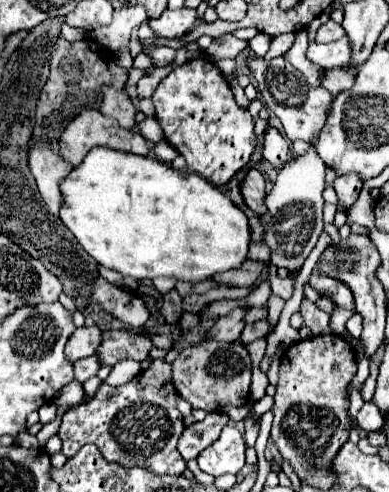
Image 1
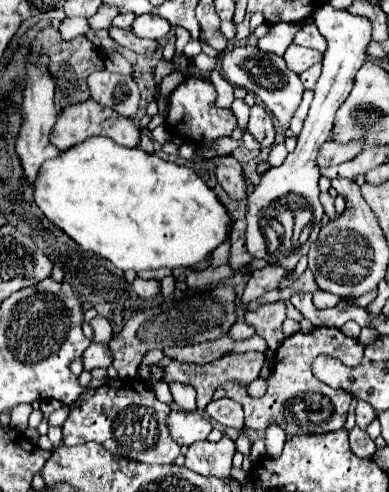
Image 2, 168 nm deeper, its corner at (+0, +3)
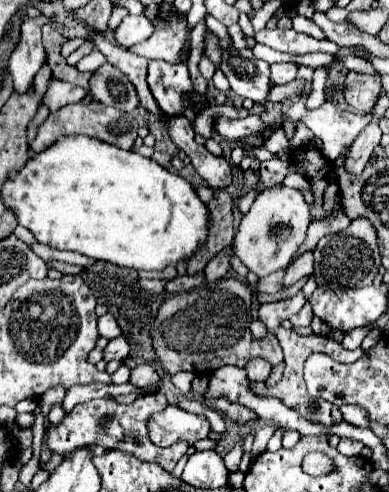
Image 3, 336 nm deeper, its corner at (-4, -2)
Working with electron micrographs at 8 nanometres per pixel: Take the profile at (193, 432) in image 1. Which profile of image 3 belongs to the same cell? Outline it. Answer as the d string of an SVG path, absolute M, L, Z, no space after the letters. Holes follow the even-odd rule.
M167 405L167 409L151 415L147 429L151 443L159 447L169 447L177 441L187 441L193 445L195 441L207 437L209 421L205 415L193 415L177 405Z

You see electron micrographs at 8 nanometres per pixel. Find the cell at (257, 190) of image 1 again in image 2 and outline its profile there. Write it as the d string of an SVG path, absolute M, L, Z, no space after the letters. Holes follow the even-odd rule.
M223 156L217 162L217 180L221 188L231 196L231 200L247 198L247 182L243 176L243 166L233 156Z

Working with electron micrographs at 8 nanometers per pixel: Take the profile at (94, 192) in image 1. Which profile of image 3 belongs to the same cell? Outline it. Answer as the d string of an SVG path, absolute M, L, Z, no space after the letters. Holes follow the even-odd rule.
M87 135L59 137L59 141L43 153L35 153L15 177L3 183L1 199L15 213L17 223L29 229L39 243L53 249L77 251L137 271L163 271L167 265L191 259L209 231L209 211L195 195L195 187L189 181L169 173L153 159L141 157L135 151L123 151Z

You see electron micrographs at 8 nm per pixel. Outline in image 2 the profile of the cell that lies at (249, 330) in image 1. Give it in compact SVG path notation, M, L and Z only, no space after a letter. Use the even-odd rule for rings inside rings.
M273 302L273 304L263 304L255 312L245 312L245 322L255 328L255 332L267 340L269 348L275 352L279 344L283 342L283 332L281 324L285 320L285 304L283 302Z

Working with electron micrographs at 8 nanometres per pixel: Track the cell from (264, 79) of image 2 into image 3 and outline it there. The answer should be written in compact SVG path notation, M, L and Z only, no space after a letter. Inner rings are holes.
M225 49L221 55L219 69L227 77L231 89L251 101L265 101L269 83L269 63L255 59L251 49Z

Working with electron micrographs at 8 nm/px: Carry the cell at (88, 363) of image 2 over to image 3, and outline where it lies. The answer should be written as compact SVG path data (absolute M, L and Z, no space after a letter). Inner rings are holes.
M125 337L111 339L109 345L103 349L103 359L105 361L111 361L111 359L123 361L127 355L129 355L129 341Z

